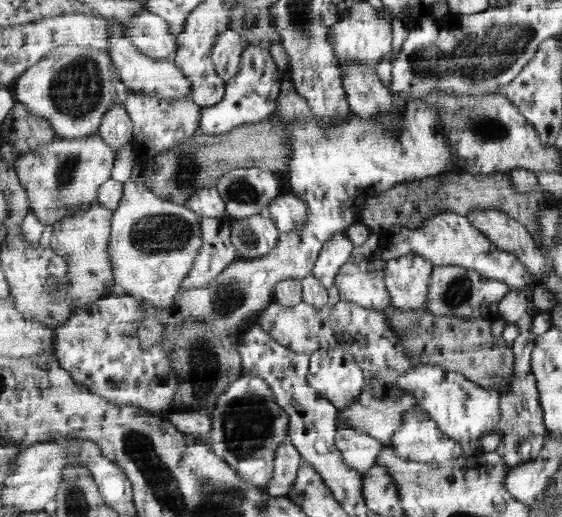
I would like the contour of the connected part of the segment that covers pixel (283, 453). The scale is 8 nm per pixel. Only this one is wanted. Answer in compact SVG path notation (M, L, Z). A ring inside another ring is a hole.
M287 437L277 449L273 480L269 483L269 494L278 497L288 496L303 462L302 454L293 444L292 438Z

